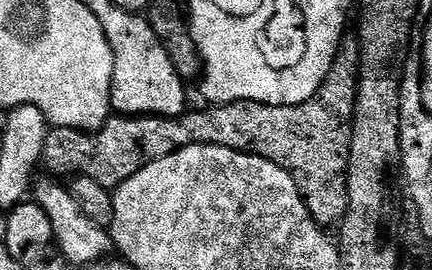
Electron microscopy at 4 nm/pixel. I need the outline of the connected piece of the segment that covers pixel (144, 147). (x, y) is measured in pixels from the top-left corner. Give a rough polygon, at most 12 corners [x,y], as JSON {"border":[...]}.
{"border":[[359,40],[318,95],[47,132],[55,177],[119,187],[189,145],[285,169],[324,229],[347,212]]}

